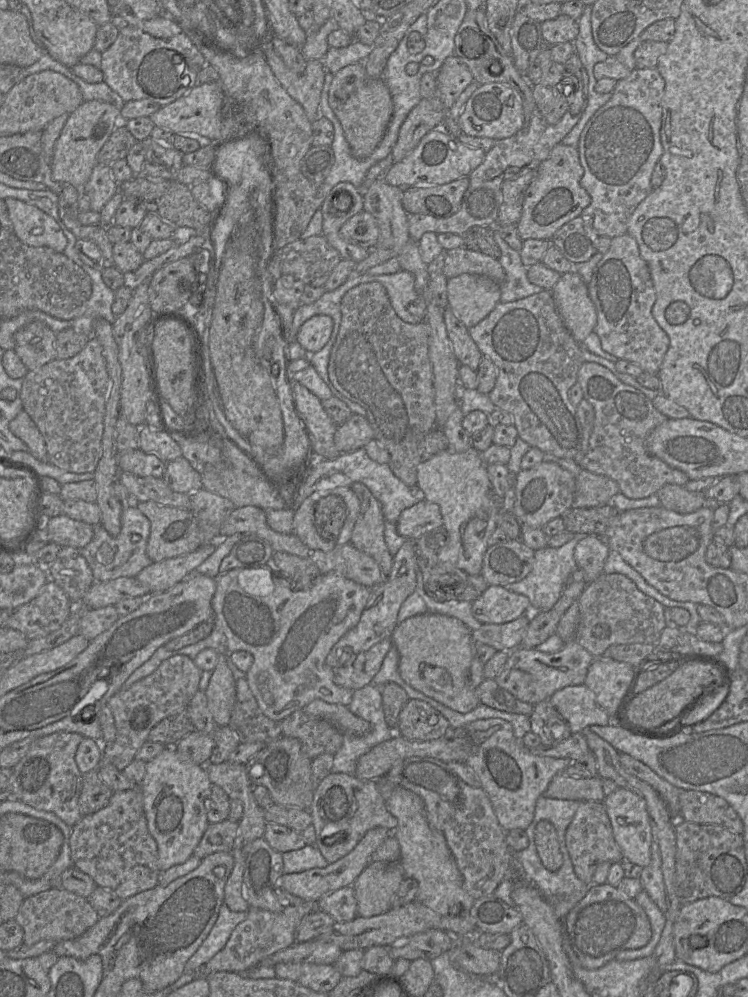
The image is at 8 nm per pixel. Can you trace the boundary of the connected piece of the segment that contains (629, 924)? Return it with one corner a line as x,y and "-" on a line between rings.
608,883
592,885
585,897
562,919
562,946
572,965
598,969
623,950
645,946
651,938
647,915
635,899

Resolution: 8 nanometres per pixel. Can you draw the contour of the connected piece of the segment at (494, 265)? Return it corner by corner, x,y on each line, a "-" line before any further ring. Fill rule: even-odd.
466,247
446,251
443,273
447,279
462,274
488,277
499,285
505,281
505,271
497,259
475,252

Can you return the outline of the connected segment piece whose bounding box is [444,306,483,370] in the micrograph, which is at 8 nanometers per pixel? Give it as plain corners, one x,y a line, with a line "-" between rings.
449,306
444,309
444,322
460,365
466,365
472,370
477,370
483,354
470,336
469,328
458,319

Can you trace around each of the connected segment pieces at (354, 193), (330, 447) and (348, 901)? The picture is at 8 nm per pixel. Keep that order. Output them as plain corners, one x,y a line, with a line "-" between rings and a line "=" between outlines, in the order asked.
349,182
336,184
324,199
320,211
323,215
322,235
343,259
355,263
364,260
369,249
344,241
339,231
342,225
363,208
363,193
=
292,382
292,391
297,413
311,442
312,462
318,459
337,458
341,454
334,441
338,426
327,414
322,401
298,382
=
352,886
338,889
316,903
316,908
333,917
335,922
349,922
357,914
357,900

